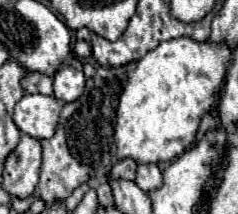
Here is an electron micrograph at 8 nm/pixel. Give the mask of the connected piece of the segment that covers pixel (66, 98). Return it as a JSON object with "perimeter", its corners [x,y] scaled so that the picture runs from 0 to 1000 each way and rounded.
{"perimeter":[[[261,308],[227,355],[227,449],[261,477],[311,477],[353,421],[353,346],[303,308]]]}

